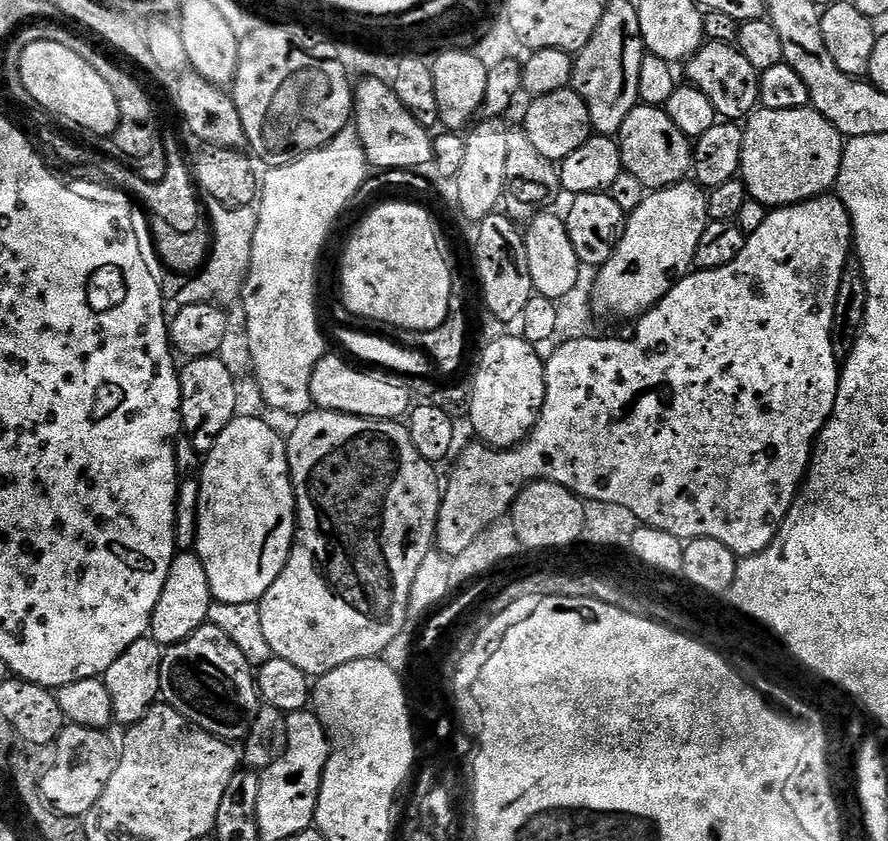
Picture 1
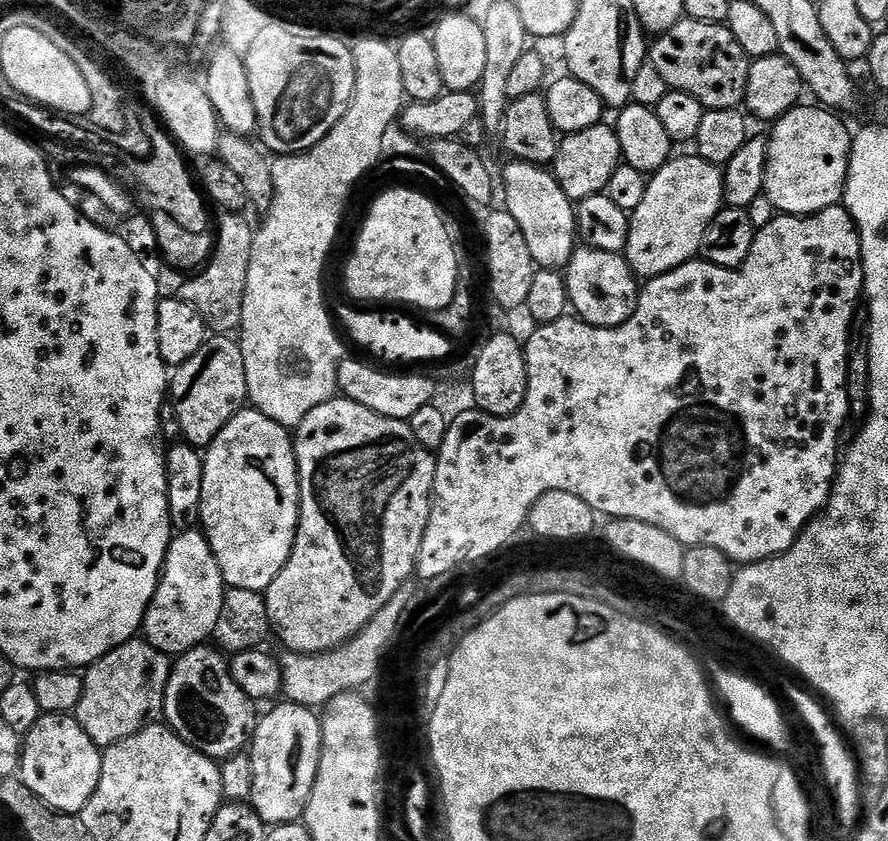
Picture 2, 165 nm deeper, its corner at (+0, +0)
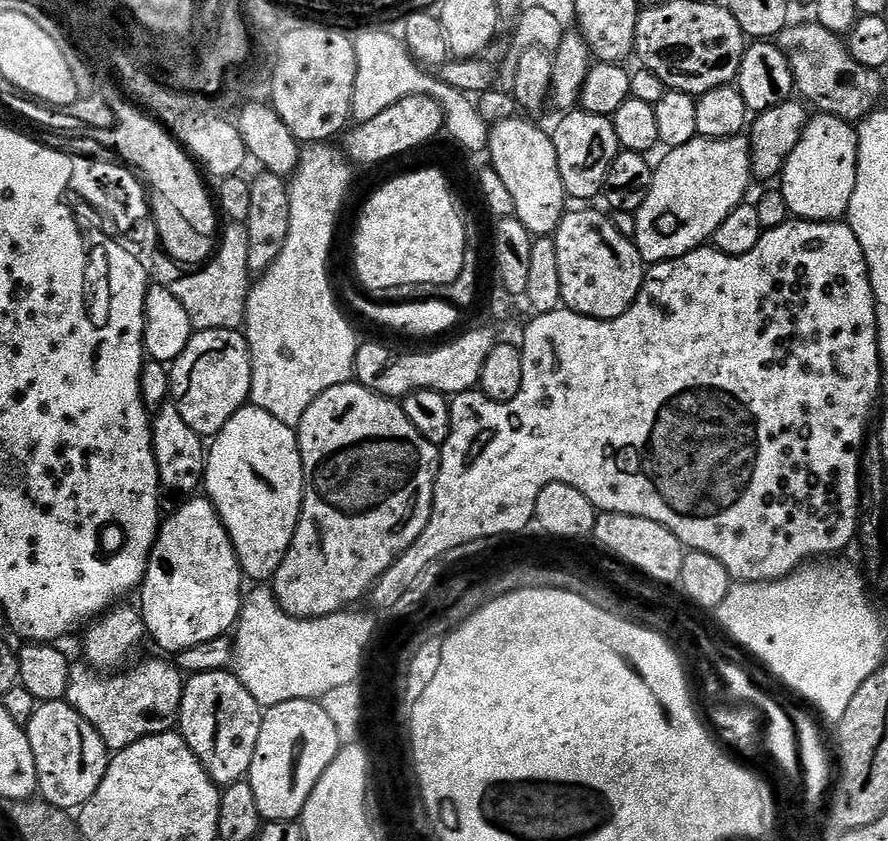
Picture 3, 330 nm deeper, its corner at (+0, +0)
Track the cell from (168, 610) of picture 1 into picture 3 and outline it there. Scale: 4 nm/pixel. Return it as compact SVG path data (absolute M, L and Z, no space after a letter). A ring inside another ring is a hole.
M193 498L183 501L180 507L171 513L172 517L165 519L160 526L160 533L156 536L156 545L152 548L152 553L148 559L148 569L144 575L144 583L138 589L138 597L140 596L140 604L138 603L138 611L144 619L144 631L153 640L158 647L164 652L172 652L171 654L179 654L190 650L194 646L202 646L202 642L210 642L219 636L228 636L235 629L236 622L240 618L240 609L242 601L246 596L246 577L244 571L240 569L238 562L238 554L232 545L230 534L226 530L226 526L222 522L222 518L216 513L216 507L212 501L207 498Z

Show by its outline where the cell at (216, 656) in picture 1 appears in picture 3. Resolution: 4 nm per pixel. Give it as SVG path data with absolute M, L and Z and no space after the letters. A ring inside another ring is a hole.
M231 671L197 672L187 677L178 731L217 786L236 784L247 777L263 721L260 704Z

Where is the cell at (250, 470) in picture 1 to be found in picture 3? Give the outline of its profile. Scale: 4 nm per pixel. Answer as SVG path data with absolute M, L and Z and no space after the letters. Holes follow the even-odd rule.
M258 406L239 408L234 418L230 418L230 422L226 422L226 426L222 426L220 433L211 441L203 491L216 507L216 513L230 534L245 577L249 581L256 580L252 582L271 581L278 566L282 566L282 558L286 558L286 550L290 550L304 501L304 467L297 429L278 422L274 414L266 414L266 410Z

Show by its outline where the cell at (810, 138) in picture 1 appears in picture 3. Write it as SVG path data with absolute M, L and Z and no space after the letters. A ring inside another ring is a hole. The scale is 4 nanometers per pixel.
M823 114L815 115L809 121L782 173L782 191L793 217L836 222L847 213L856 185L859 145L857 129L849 121Z

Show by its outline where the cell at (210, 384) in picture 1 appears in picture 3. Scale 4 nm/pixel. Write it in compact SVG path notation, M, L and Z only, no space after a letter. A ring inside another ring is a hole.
M235 328L193 331L188 349L171 365L170 375L170 400L178 414L182 414L190 430L205 438L215 438L236 411L249 403L248 395L254 391L247 335Z

